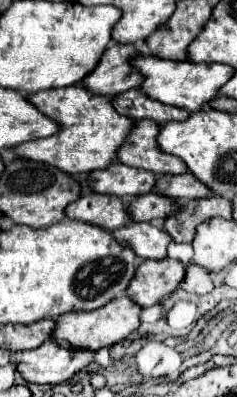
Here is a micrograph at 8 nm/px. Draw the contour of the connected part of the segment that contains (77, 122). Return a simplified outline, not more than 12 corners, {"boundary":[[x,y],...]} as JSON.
{"boundary":[[84,85],[28,97],[60,131],[18,157],[106,169],[134,121]]}

